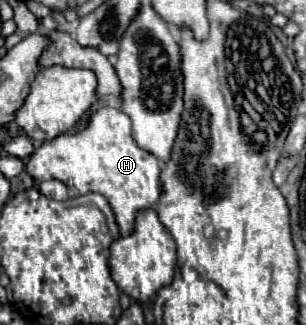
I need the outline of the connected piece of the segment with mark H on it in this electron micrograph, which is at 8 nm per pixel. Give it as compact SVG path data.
M101 107L89 119L83 131L55 137L43 143L27 161L27 173L37 181L57 179L77 193L101 193L107 197L121 236L128 236L135 229L137 213L153 209L161 197L161 165L157 157L145 153L131 137L131 121L113 107Z

